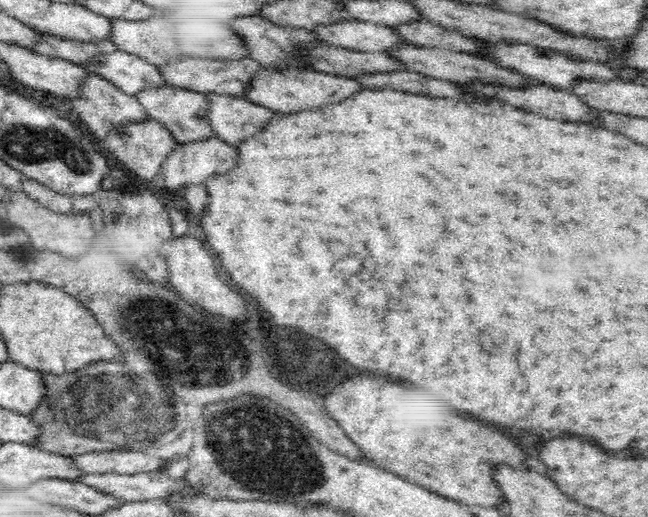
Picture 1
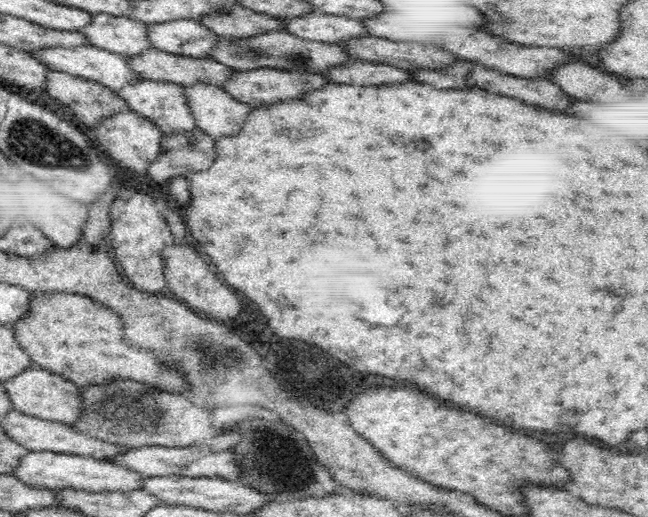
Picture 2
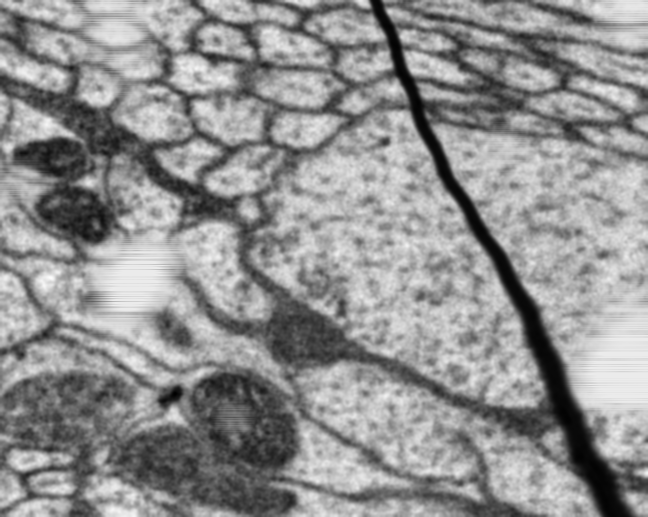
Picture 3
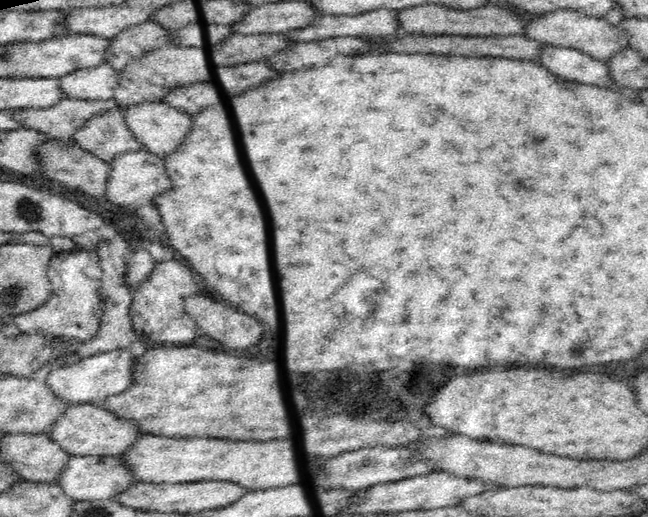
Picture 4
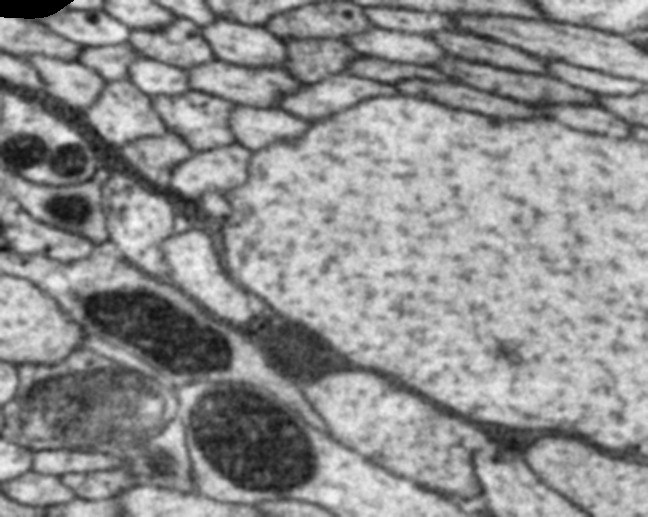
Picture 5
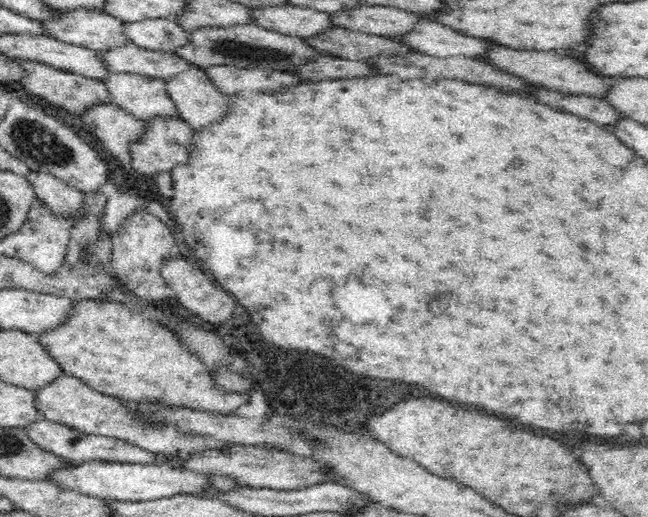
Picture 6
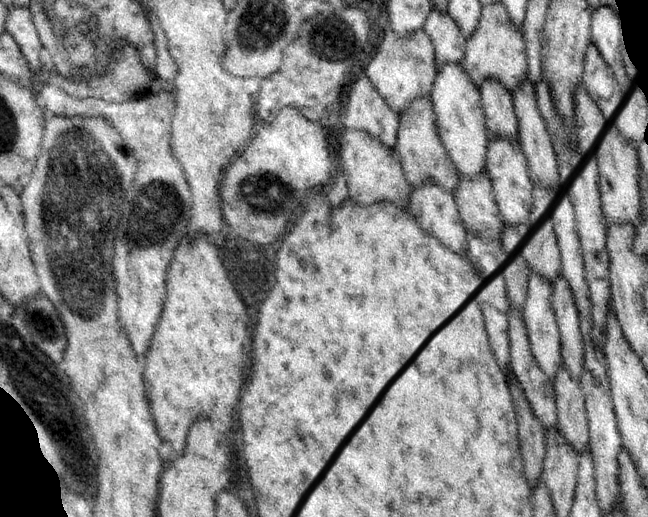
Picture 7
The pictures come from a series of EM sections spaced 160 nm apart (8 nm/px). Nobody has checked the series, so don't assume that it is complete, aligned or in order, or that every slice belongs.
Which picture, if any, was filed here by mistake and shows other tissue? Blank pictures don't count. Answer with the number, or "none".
none

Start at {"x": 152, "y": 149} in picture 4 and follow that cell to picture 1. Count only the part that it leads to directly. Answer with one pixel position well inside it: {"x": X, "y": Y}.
{"x": 232, "y": 118}

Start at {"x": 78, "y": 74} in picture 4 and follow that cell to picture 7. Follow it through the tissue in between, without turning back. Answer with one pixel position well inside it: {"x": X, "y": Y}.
{"x": 506, "y": 167}

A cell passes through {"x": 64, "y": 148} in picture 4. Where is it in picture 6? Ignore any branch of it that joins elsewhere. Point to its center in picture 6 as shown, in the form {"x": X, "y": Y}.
{"x": 115, "y": 129}

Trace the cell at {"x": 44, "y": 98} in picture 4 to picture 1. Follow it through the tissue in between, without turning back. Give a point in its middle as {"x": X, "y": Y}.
{"x": 154, "y": 40}

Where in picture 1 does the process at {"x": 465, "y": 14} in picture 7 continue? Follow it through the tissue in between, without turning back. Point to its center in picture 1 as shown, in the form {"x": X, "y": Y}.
{"x": 67, "y": 21}

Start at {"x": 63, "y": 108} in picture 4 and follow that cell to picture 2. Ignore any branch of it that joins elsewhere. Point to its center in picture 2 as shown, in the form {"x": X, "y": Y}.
{"x": 152, "y": 65}

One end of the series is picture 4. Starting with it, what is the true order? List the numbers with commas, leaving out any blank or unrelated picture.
4, 6, 2, 1, 5, 3, 7

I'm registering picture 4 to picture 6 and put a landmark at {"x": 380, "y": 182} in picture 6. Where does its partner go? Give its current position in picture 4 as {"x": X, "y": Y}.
{"x": 348, "y": 174}

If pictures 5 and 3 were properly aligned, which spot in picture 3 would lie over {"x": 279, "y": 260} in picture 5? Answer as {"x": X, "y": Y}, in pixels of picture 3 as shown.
{"x": 291, "y": 254}

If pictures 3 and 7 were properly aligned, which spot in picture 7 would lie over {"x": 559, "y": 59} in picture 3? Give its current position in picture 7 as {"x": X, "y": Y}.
{"x": 599, "y": 410}

